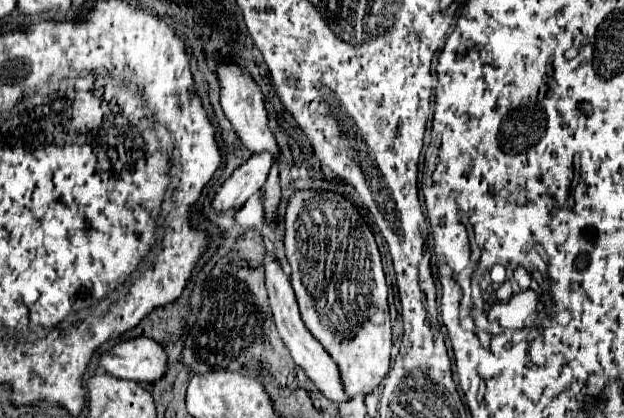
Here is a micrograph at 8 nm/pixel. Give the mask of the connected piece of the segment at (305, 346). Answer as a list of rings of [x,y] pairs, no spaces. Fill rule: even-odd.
[[[268,247],[266,255],[264,255],[264,269],[266,269],[266,289],[268,289],[268,297],[270,297],[274,323],[278,327],[278,333],[280,333],[282,341],[290,349],[292,359],[306,371],[306,375],[314,381],[314,385],[322,391],[324,397],[328,397],[330,401],[348,401],[348,395],[344,393],[340,377],[338,377],[336,363],[330,357],[326,357],[328,353],[324,351],[324,347],[312,337],[312,333],[306,329],[306,325],[300,319],[300,311],[298,311],[298,303],[296,303],[292,285],[290,285],[290,277],[284,273],[284,269],[282,269],[278,257],[274,255],[272,247]]]

